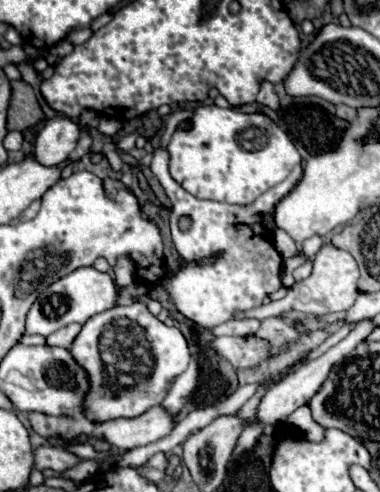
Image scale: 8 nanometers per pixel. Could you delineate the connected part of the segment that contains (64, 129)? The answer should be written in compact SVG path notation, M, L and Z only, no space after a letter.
M50 118L34 142L34 156L40 164L62 164L76 148L78 124L70 118Z

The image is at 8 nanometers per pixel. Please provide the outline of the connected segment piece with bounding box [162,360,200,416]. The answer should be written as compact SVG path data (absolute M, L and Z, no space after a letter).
M192 360L188 370L174 380L172 388L168 390L168 394L166 394L164 402L162 402L162 408L168 408L168 412L176 412L176 416L178 416L180 410L184 408L188 396L196 388L198 376L200 376L200 372L198 372L198 366L196 366L196 360Z

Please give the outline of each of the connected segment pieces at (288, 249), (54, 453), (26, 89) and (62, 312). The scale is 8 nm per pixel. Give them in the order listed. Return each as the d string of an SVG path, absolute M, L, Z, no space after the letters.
M274 230L274 246L282 258L297 256L297 247L293 239L284 230Z
M40 446L34 452L34 466L38 470L46 470L52 468L56 472L64 472L74 468L80 462L80 458L64 448L56 448L56 446Z
M14 80L12 100L8 108L8 130L26 130L38 124L44 118L42 108L34 96L34 90L24 80Z
M84 266L76 268L68 276L56 280L50 284L34 302L34 306L28 312L26 318L26 334L42 334L48 336L56 332L62 326L68 326L72 322L84 324L90 316L104 312L108 308L114 308L118 304L120 296L120 286L108 272L98 272L94 266Z

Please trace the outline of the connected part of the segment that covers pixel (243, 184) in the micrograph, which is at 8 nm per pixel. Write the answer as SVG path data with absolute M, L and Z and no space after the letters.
M196 106L192 118L188 120L190 128L178 128L168 144L170 154L170 176L192 196L202 200L216 200L226 204L252 204L268 188L282 182L290 170L300 164L300 154L294 148L292 140L282 132L266 114L244 114L232 108Z

